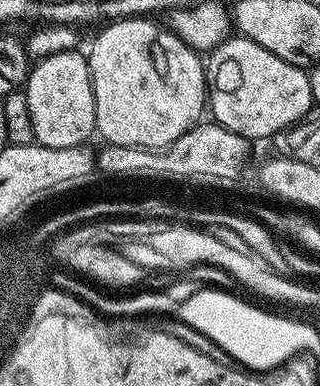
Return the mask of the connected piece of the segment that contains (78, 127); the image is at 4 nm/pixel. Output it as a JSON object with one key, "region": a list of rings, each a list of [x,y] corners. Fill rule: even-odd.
{"region":[[[75,49],[37,60],[24,84],[28,113],[32,113],[32,129],[39,147],[80,147],[90,134],[95,134],[94,84],[90,81],[87,56],[80,52]]]}

